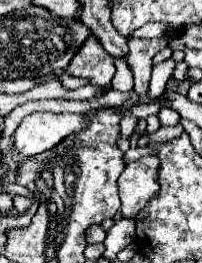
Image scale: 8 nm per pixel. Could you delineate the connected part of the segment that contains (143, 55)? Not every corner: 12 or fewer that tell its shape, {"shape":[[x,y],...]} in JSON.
{"shape":[[128,38],[126,62],[134,74],[134,90],[142,104],[148,98],[152,58],[166,40]]}

